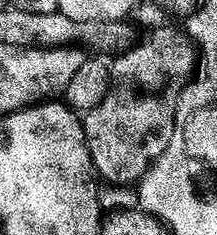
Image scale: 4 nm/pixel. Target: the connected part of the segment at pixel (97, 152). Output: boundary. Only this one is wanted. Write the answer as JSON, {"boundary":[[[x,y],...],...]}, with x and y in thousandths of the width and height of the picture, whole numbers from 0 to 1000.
{"boundary":[[[719,115],[650,183],[645,170],[613,179],[585,217],[539,230],[512,255],[507,281],[507,379],[488,379],[470,447],[415,464],[382,494],[387,579],[438,740],[465,766],[479,757],[498,779],[622,783],[664,757],[668,728],[783,617],[802,566],[811,434],[848,387],[848,366],[880,353],[894,332],[894,306],[912,285],[912,221],[843,128]]]}

